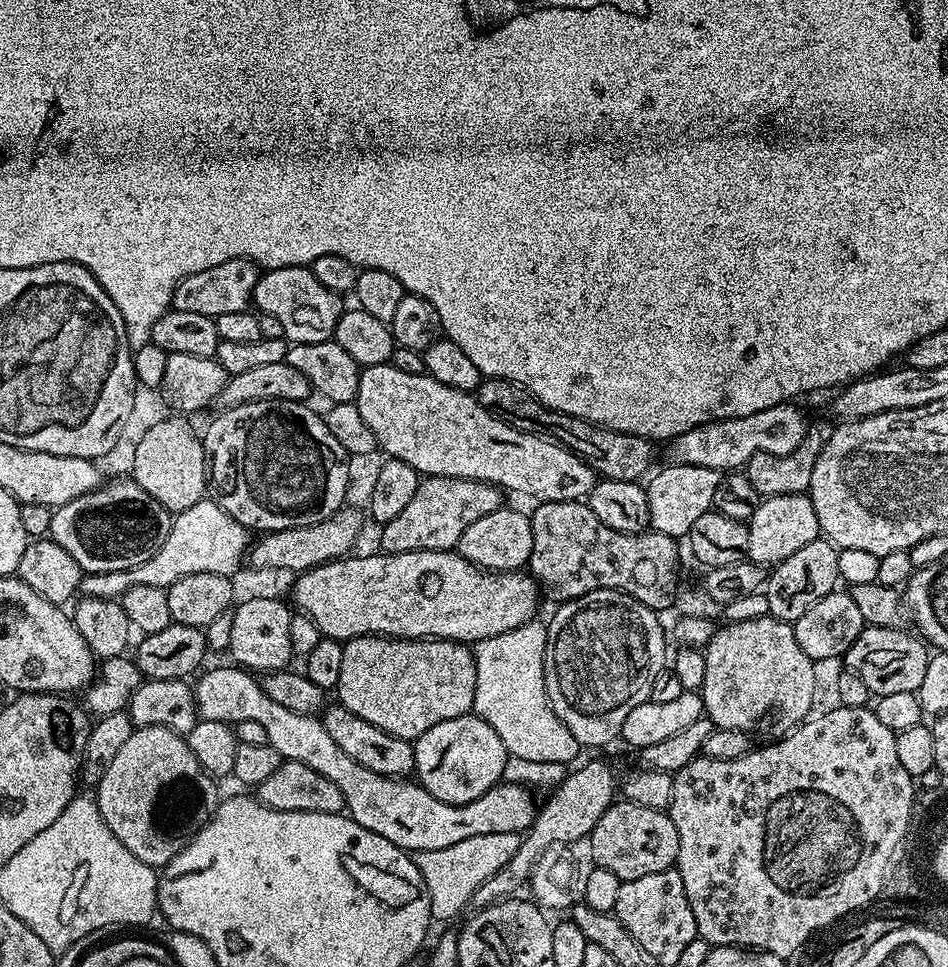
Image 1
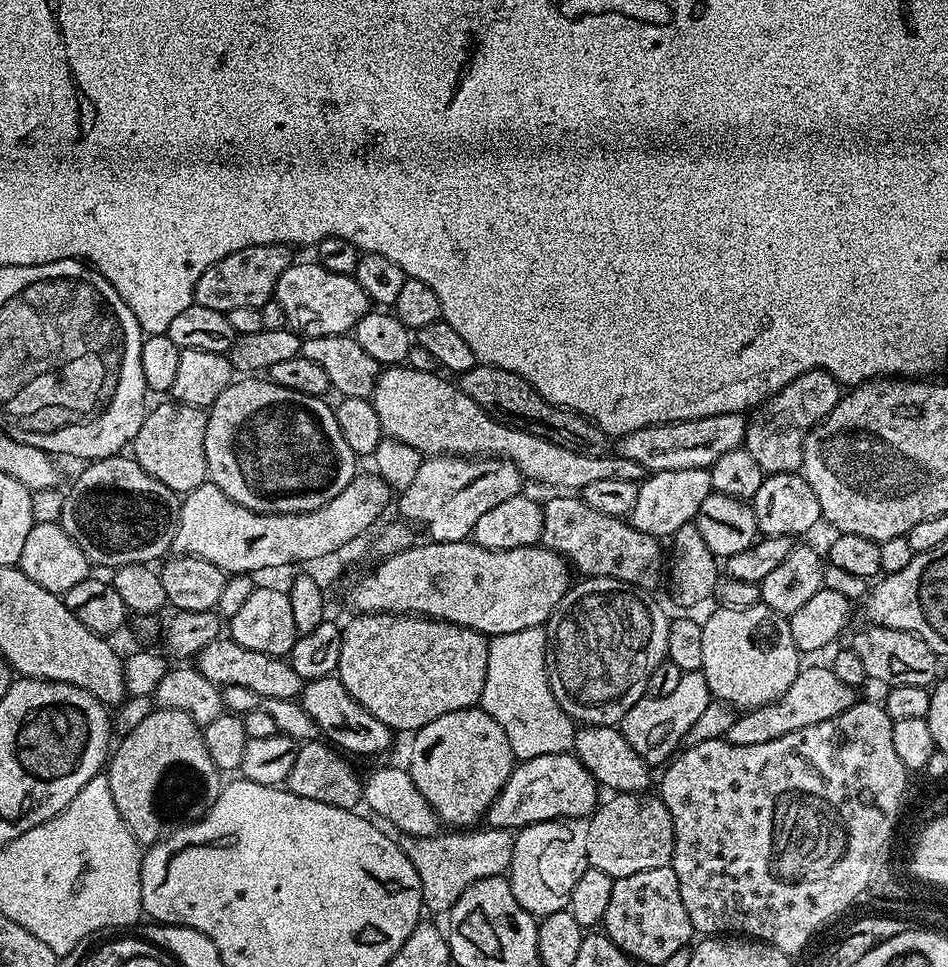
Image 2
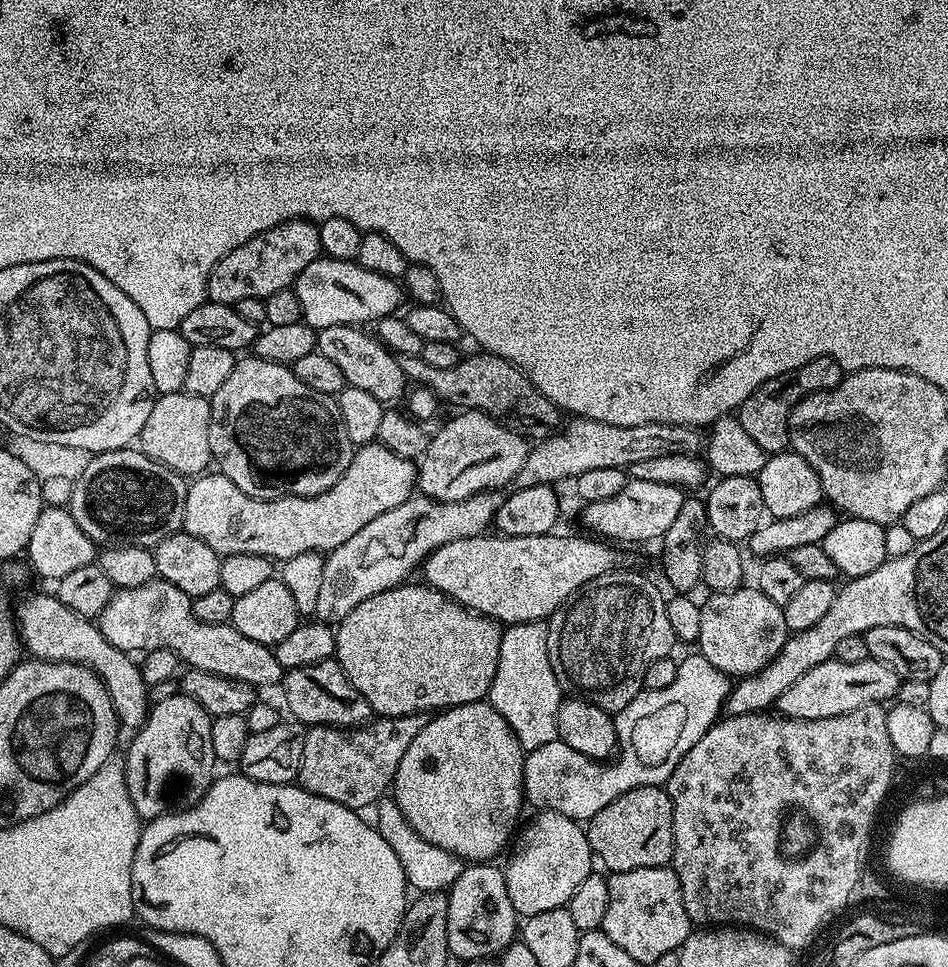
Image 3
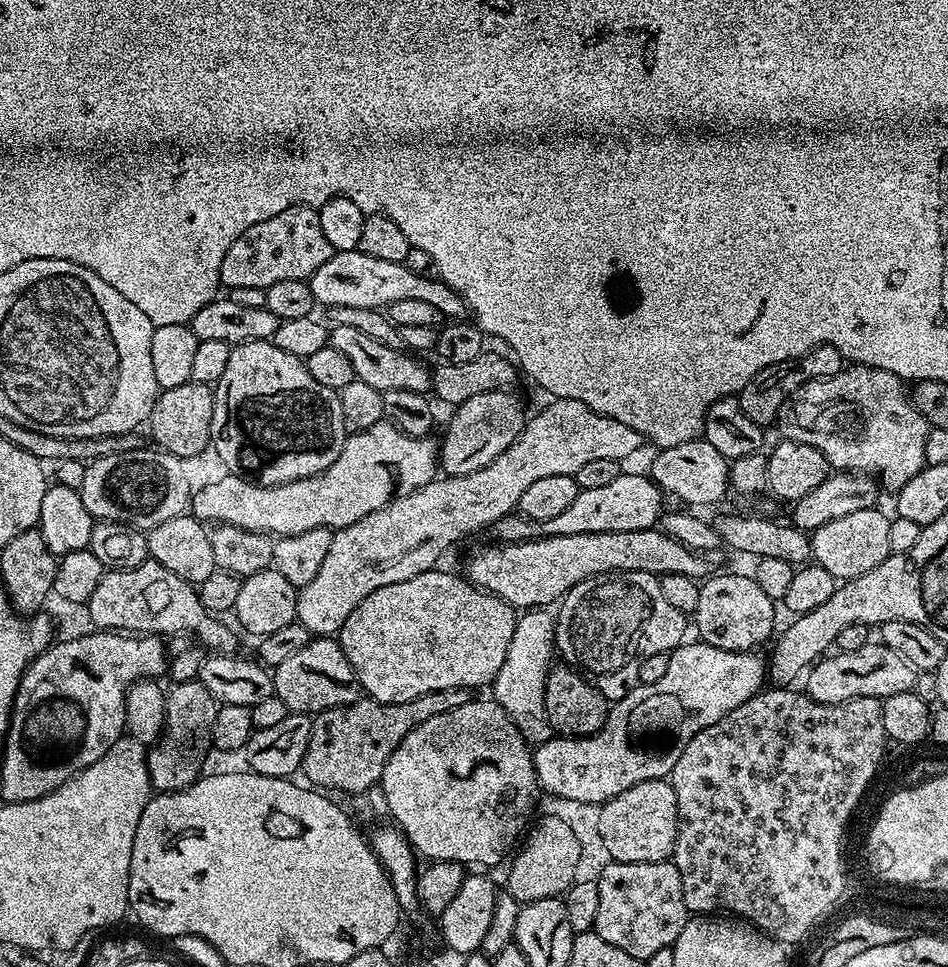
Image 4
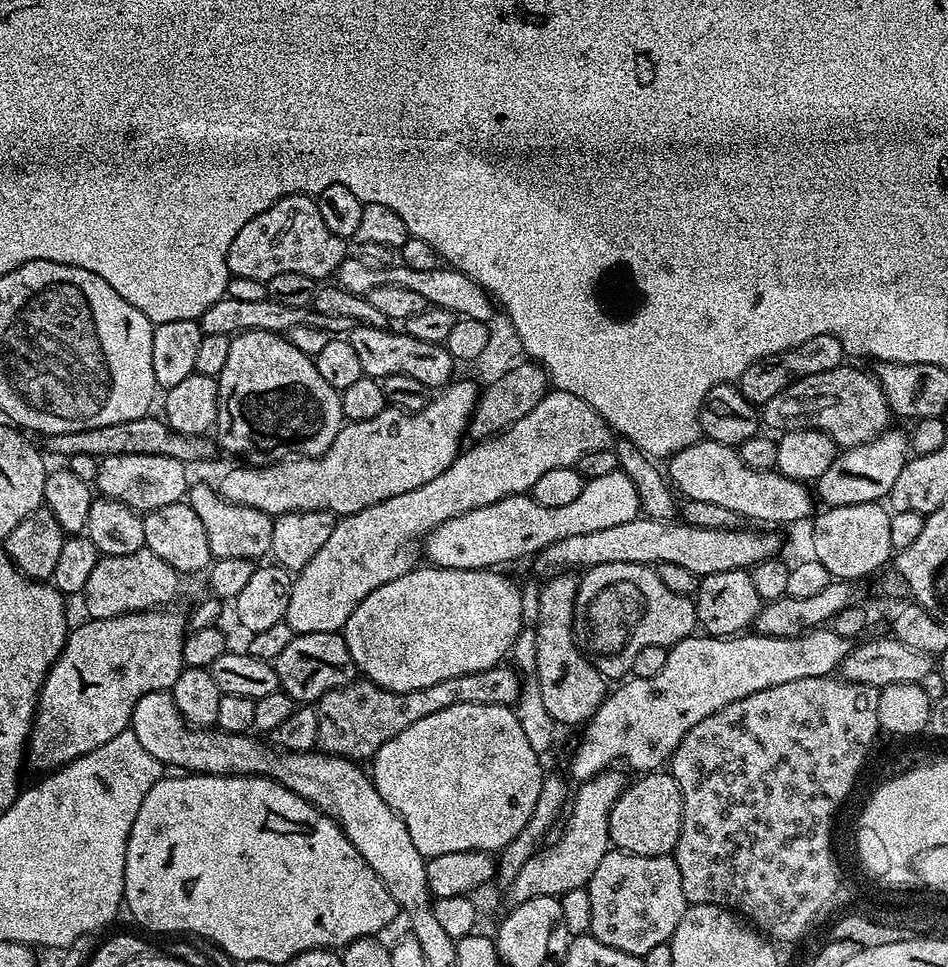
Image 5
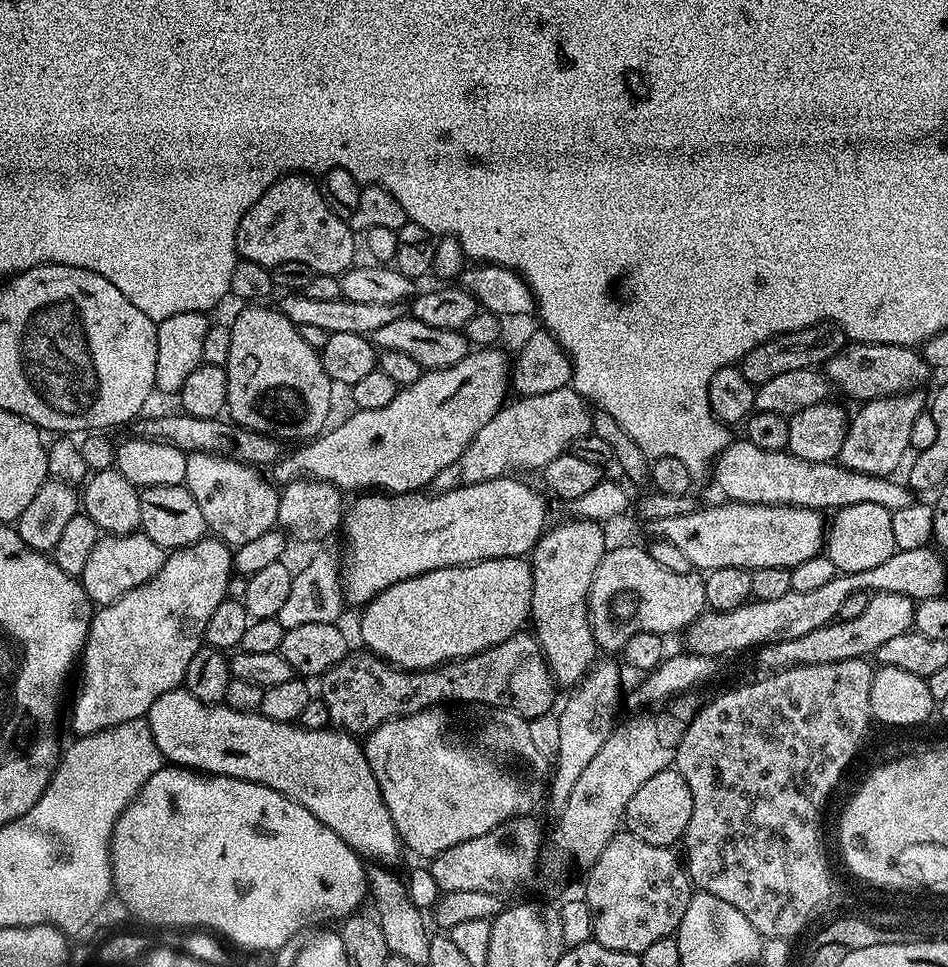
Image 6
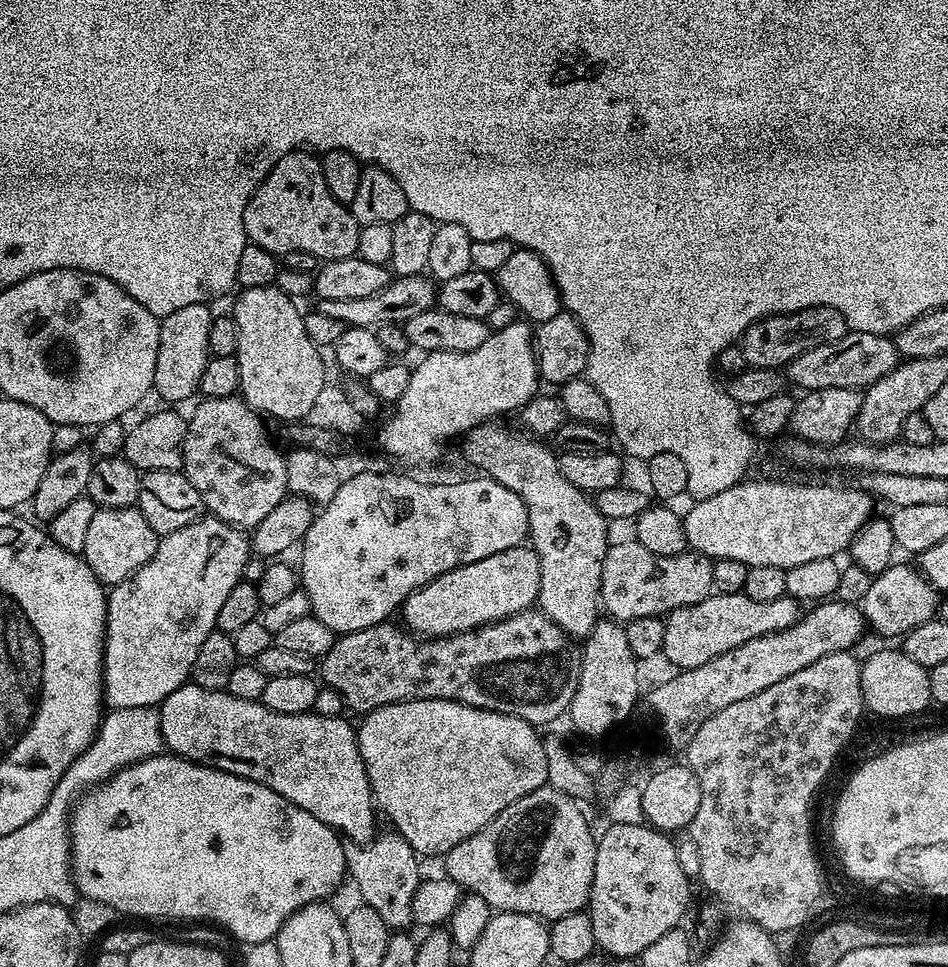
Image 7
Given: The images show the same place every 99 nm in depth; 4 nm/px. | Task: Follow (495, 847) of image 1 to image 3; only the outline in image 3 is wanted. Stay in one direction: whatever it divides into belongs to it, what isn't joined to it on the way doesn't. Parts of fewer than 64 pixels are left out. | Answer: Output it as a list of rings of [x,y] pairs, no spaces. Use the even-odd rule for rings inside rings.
[[[385,794],[381,800],[376,801],[375,812],[374,826],[380,831],[382,838],[390,842],[390,850],[398,854],[398,862],[402,862],[402,870],[404,877],[408,879],[409,889],[422,893],[447,890],[452,887],[458,874],[466,866],[465,861],[459,856],[450,854],[450,850],[442,850],[442,846],[434,846],[434,842],[426,842],[426,838],[422,838],[422,834],[418,834],[418,830],[414,830],[414,826],[406,822],[402,810],[391,795]]]

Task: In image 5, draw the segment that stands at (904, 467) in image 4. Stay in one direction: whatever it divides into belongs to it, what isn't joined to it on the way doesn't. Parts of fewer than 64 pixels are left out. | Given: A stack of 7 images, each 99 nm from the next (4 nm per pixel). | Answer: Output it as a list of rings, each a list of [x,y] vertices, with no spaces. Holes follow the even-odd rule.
[[[841,366],[834,370],[826,370],[793,380],[781,392],[774,394],[774,398],[770,398],[770,402],[762,405],[763,423],[767,427],[769,424],[770,427],[780,428],[779,430],[784,432],[793,432],[795,428],[822,430],[841,449],[870,442],[879,432],[889,427],[890,409],[875,375],[871,371],[859,372],[856,368],[848,367]]]

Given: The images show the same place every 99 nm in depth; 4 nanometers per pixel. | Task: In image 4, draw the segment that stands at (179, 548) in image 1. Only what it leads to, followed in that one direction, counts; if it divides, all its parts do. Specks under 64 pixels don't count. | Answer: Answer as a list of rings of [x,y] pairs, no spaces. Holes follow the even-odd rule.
[[[381,422],[361,432],[351,433],[345,439],[342,450],[334,462],[324,472],[307,476],[294,482],[266,486],[255,480],[235,474],[223,474],[209,482],[205,488],[197,487],[192,494],[191,515],[201,522],[233,524],[239,528],[249,528],[252,532],[263,532],[279,538],[294,532],[305,532],[315,528],[339,530],[358,522],[374,510],[382,510],[391,500],[410,494],[429,484],[438,476],[438,444],[428,436],[408,436],[391,422]]]

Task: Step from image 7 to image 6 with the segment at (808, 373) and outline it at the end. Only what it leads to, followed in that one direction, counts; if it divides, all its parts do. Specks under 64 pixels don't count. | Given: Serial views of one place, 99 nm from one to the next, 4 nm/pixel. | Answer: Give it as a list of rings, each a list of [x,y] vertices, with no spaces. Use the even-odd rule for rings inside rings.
[[[845,343],[834,358],[823,365],[822,371],[833,389],[841,388],[856,402],[877,400],[887,396],[896,396],[899,392],[911,392],[919,389],[930,375],[930,369],[923,355],[915,347],[907,344],[857,344]]]

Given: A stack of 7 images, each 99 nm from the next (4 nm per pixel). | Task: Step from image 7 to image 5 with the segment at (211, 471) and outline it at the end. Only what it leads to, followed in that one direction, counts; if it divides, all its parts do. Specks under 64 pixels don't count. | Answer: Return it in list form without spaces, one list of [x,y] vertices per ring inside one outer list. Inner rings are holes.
[[[193,483],[186,493],[186,502],[202,518],[202,527],[206,530],[206,542],[210,542],[210,550],[217,560],[222,558],[246,558],[253,562],[259,556],[267,557],[272,551],[273,517],[262,510],[251,508],[245,504],[236,504],[220,495],[215,487],[208,484]]]

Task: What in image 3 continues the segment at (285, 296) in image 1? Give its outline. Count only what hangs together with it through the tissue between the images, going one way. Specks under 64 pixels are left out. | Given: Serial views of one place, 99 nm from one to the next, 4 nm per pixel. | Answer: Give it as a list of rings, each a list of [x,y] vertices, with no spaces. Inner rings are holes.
[[[321,258],[310,262],[310,266],[298,274],[294,289],[303,323],[317,330],[326,326],[375,325],[376,321],[393,315],[396,307],[406,300],[406,293],[397,281],[374,274],[374,270],[366,270],[355,260]]]

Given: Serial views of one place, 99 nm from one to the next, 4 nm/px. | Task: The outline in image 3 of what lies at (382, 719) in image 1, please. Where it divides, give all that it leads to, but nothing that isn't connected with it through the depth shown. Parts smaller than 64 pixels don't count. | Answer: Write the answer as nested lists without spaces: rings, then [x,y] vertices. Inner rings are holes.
[[[405,582],[397,588],[391,588],[382,594],[374,594],[370,598],[366,598],[366,602],[358,602],[358,606],[354,606],[354,610],[350,610],[350,614],[346,614],[346,618],[342,618],[334,628],[336,633],[336,655],[334,659],[336,663],[342,666],[346,678],[350,678],[354,690],[358,690],[362,694],[362,698],[366,698],[366,702],[370,702],[372,711],[377,717],[405,716],[415,712],[432,714],[437,710],[462,706],[475,700],[484,700],[494,682],[494,670],[498,666],[498,650],[502,646],[501,625],[490,619],[489,616],[482,616],[479,612],[472,612],[470,609],[462,607],[457,600],[452,600],[436,588],[430,588],[423,582],[412,583]]]

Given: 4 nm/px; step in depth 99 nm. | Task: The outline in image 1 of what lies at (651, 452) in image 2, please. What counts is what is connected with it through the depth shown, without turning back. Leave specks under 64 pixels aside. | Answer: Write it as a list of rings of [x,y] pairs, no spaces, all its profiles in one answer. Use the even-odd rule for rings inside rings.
[[[795,403],[770,406],[770,410],[758,410],[746,418],[716,420],[678,434],[663,445],[665,461],[682,466],[706,466],[721,474],[729,470],[743,469],[754,458],[754,454],[765,452],[785,456],[798,448],[808,434],[810,420],[796,409]]]

